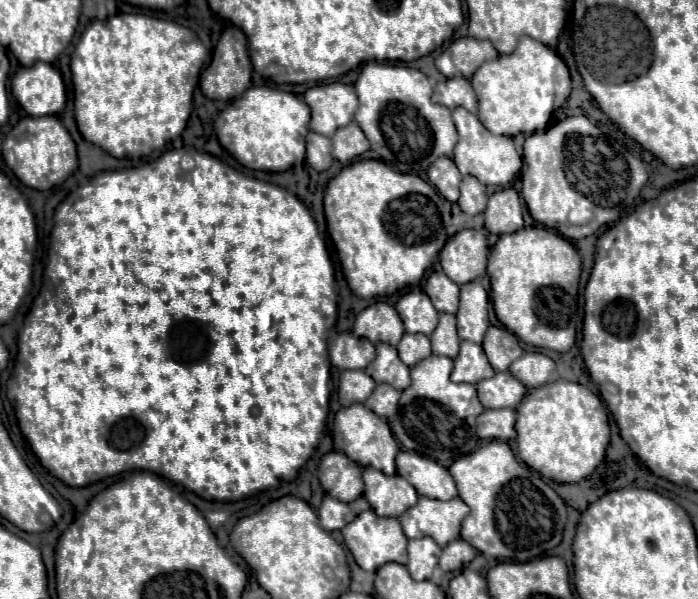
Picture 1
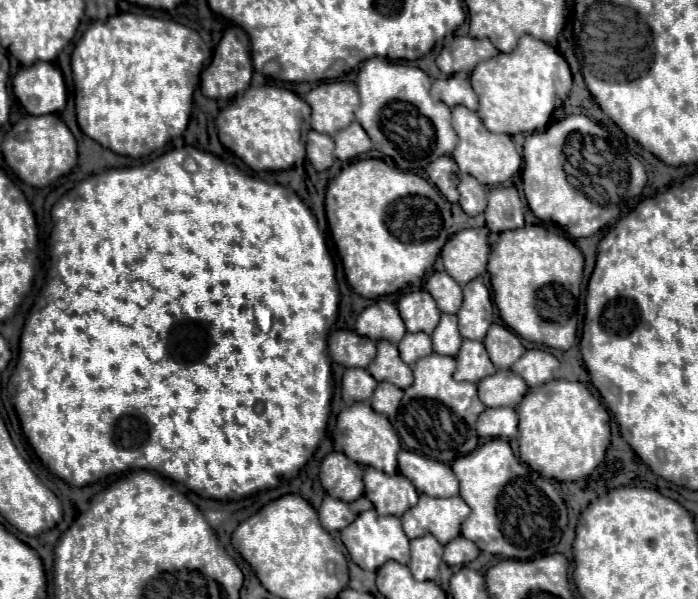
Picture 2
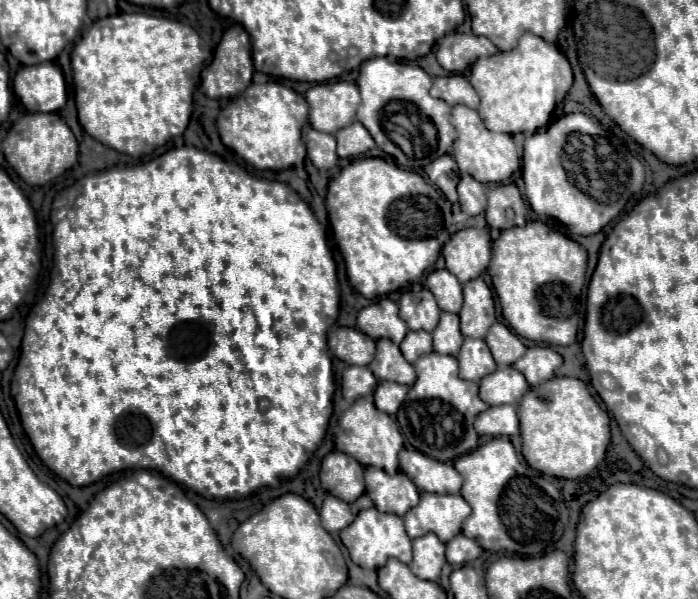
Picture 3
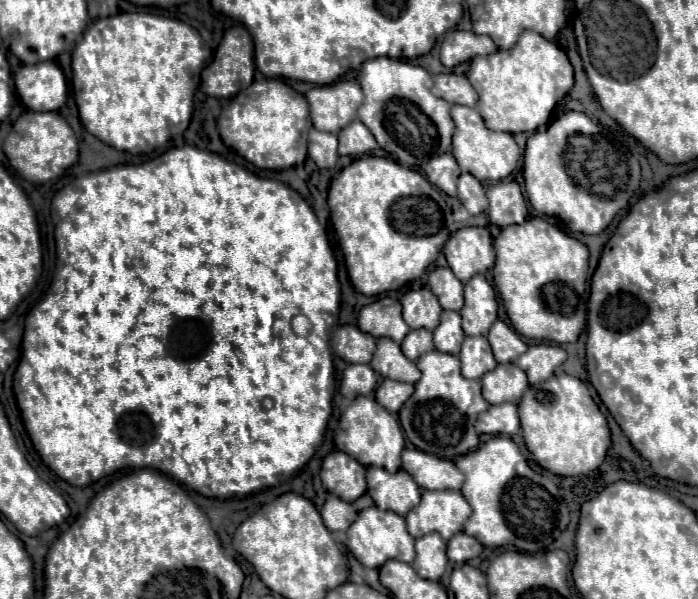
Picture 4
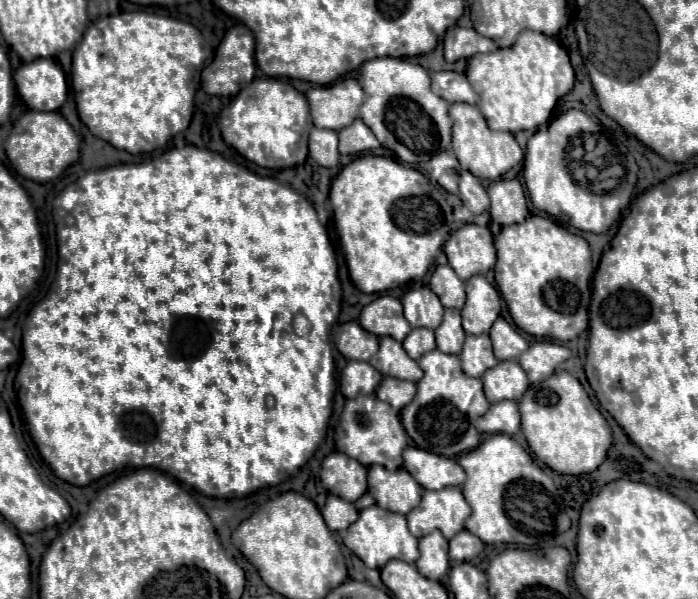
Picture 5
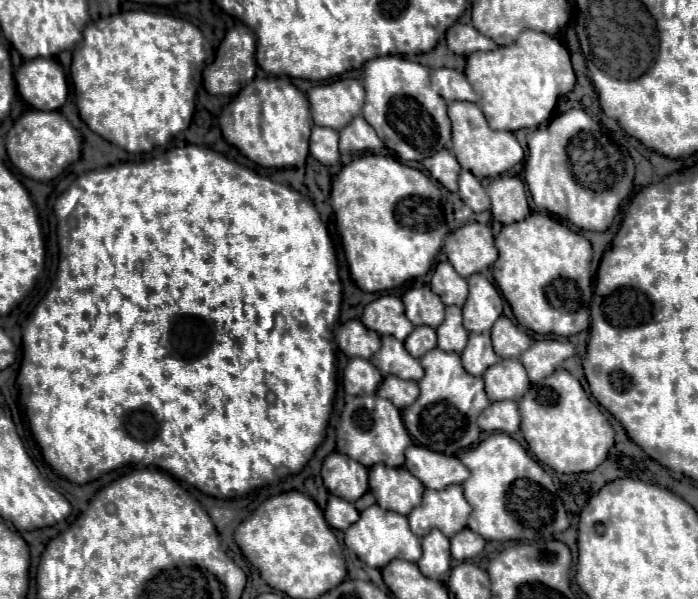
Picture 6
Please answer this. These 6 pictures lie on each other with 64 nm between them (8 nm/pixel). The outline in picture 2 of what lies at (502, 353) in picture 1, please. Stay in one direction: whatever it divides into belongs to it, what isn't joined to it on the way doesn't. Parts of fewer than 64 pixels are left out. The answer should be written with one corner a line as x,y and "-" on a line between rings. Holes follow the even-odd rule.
502,324
490,326
484,346
496,368
510,368
524,354
524,346
520,344
518,336

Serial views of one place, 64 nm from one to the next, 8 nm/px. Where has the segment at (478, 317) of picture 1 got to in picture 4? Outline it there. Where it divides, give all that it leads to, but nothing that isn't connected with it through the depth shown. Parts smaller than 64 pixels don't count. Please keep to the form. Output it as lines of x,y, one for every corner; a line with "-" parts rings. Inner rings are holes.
472,276
472,280
464,284
464,300
464,308
460,310
462,330
466,336
486,336
488,328
498,318
494,288
484,276

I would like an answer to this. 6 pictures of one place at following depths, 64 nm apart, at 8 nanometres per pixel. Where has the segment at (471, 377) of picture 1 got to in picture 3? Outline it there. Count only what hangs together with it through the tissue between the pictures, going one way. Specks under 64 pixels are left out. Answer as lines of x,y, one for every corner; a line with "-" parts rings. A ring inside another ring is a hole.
466,338
460,354
458,354
458,378
462,380
470,380
470,382
478,382
482,380
486,374
496,370
496,362
492,360
492,354
488,352
488,346
484,340
472,340

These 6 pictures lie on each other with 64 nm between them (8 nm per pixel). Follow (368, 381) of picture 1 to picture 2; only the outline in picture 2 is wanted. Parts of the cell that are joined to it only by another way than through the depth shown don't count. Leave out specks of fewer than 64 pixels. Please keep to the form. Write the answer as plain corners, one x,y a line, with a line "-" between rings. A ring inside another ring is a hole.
348,368
342,376
342,400
350,406
354,402
364,402
370,400
376,380
370,376
368,370
364,368

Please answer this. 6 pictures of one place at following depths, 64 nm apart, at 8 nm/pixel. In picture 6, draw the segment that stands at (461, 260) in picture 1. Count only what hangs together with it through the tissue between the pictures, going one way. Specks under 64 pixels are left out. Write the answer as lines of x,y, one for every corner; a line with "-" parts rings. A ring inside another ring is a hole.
470,222
454,230
446,238
444,252
456,272
460,272
464,278
486,272
498,258
490,226
478,222

